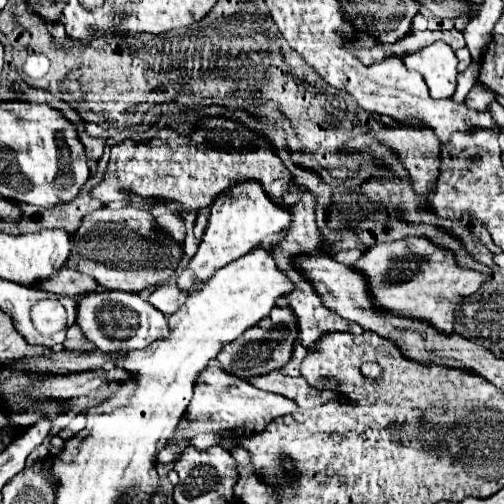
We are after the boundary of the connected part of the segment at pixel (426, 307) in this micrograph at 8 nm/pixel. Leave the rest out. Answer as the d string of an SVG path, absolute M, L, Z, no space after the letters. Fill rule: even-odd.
M406 237L374 245L354 267L366 273L374 293L374 303L380 309L402 317L430 321L442 331L452 331L456 307L460 307L466 297L476 293L486 283L484 273L460 267L450 249L434 245L428 237Z

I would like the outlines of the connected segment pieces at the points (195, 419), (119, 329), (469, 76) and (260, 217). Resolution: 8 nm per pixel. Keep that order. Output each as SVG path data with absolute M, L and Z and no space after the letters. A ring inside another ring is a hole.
M214 359L204 371L202 371L202 377L198 377L198 385L194 387L194 397L186 409L186 415L184 419L192 421L190 425L190 433L186 435L196 435L196 433L216 433L220 437L226 437L226 439L240 439L240 437L250 437L250 435L258 435L262 433L262 429L270 423L270 417L280 417L280 415L286 415L286 409L296 409L298 405L292 403L292 399L288 397L282 397L280 393L270 393L270 391L262 391L262 389L256 389L254 385L250 385L248 381L244 379L238 379L230 373L226 373L224 369L218 367L218 361Z
M114 289L88 291L80 295L76 303L76 323L102 353L128 353L136 349L144 349L158 339L170 335L168 319L162 311L152 307L140 293L126 293Z
M472 63L466 71L462 71L458 75L458 87L456 87L456 93L454 93L454 97L458 101L464 101L464 97L468 95L468 91L474 87L474 79L478 77L478 69L480 69L480 65Z
M244 181L220 193L210 205L210 229L206 229L198 253L194 255L192 263L186 271L180 273L176 279L178 287L184 291L192 289L192 279L208 279L216 269L228 265L230 261L246 255L250 249L258 245L272 245L278 243L280 231L288 229L292 223L292 209L284 205L276 205L264 191L260 181ZM194 273L194 275L192 275Z

